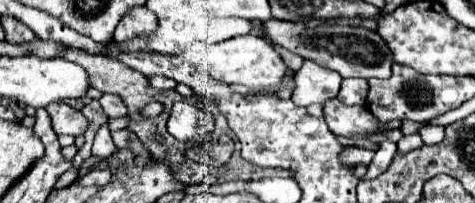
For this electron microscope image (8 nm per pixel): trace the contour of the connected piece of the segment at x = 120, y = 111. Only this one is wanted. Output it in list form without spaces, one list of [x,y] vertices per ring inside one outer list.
[[[103,93],[103,97],[99,99],[101,107],[105,109],[105,113],[113,119],[113,117],[123,117],[127,115],[127,107],[125,103],[117,97],[117,95],[111,95],[111,93]]]

